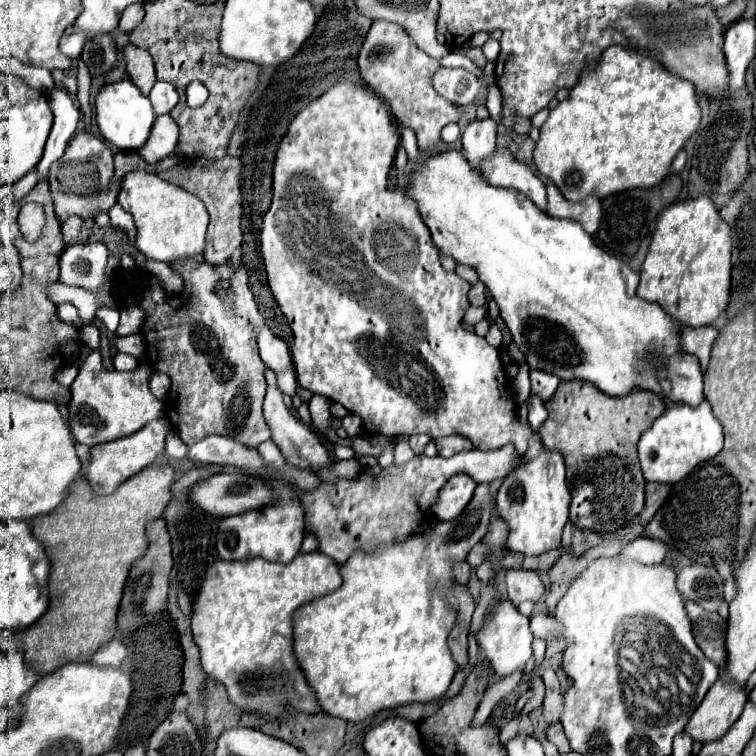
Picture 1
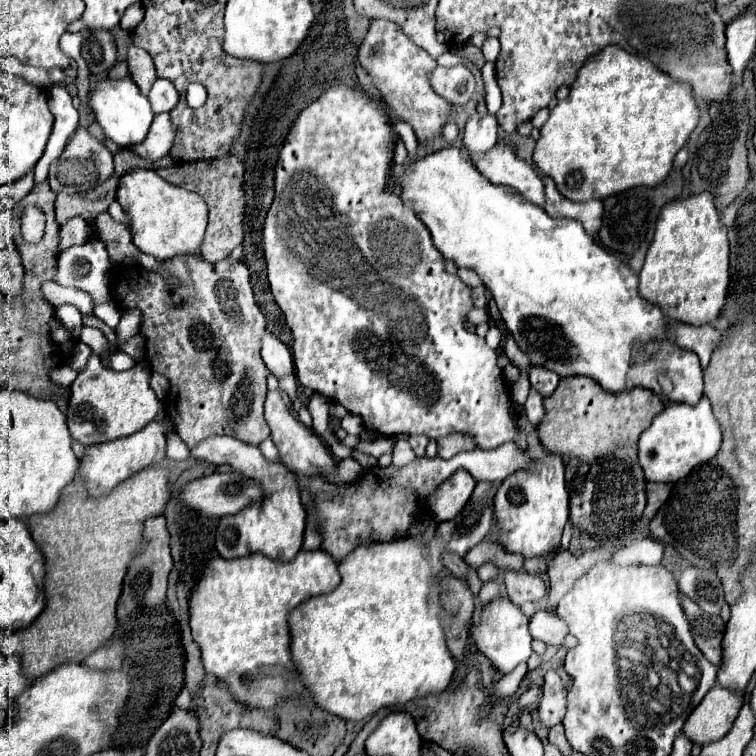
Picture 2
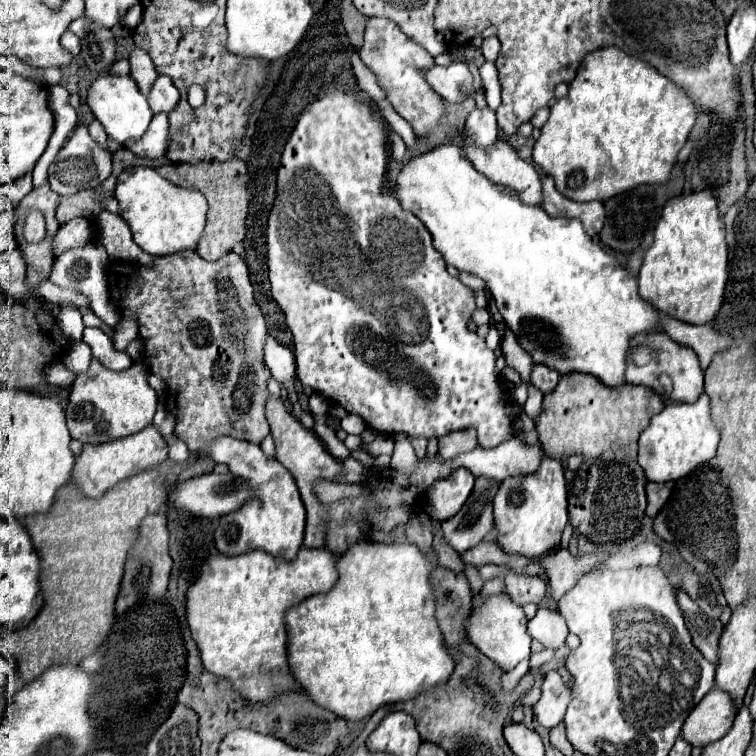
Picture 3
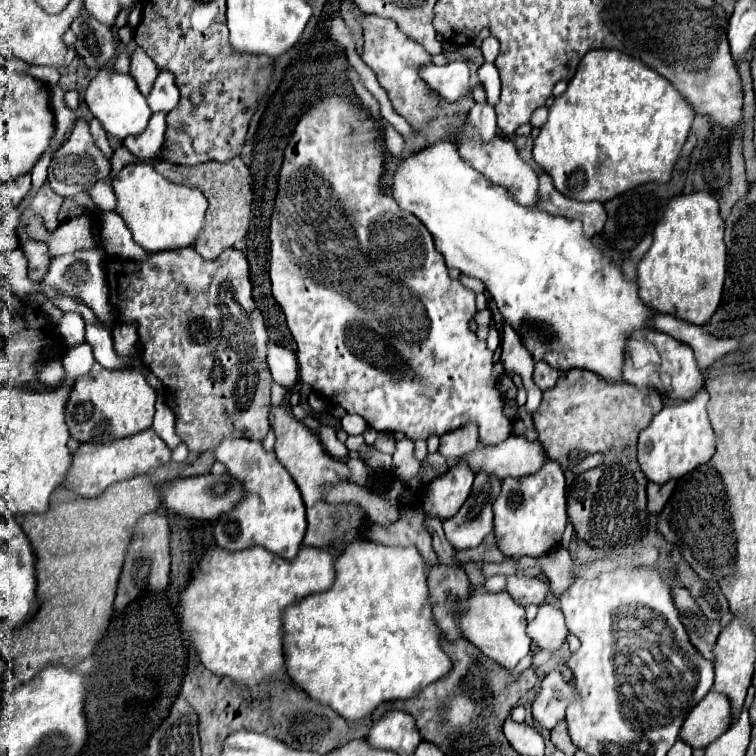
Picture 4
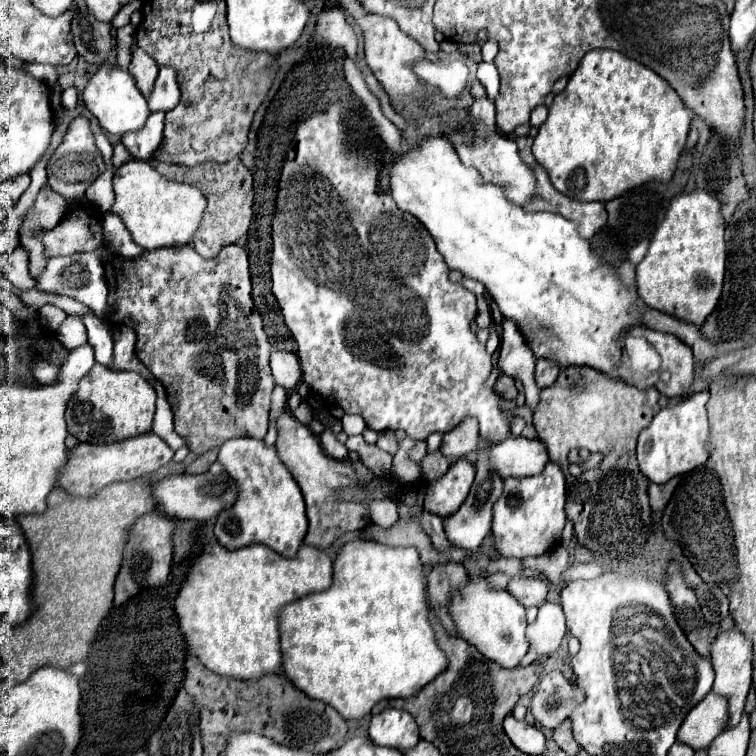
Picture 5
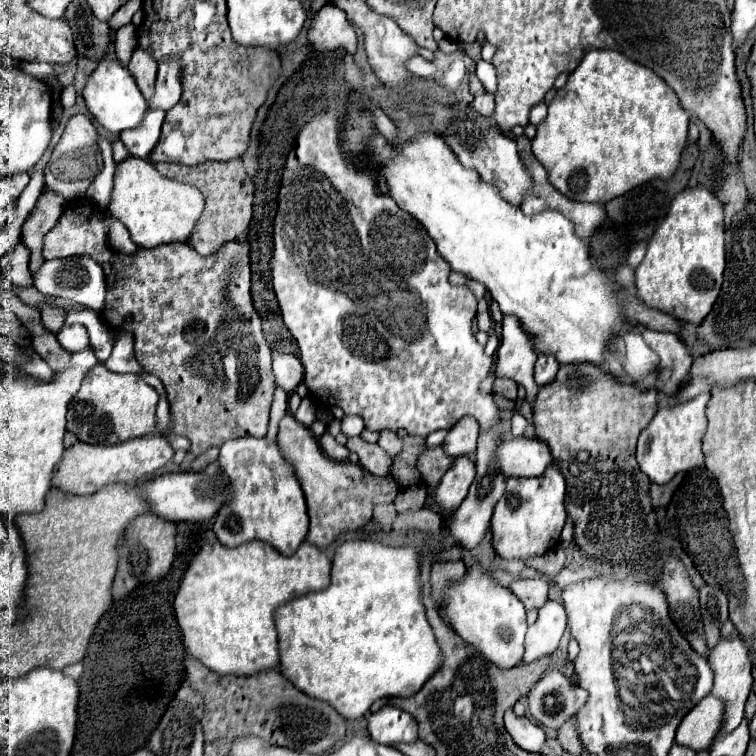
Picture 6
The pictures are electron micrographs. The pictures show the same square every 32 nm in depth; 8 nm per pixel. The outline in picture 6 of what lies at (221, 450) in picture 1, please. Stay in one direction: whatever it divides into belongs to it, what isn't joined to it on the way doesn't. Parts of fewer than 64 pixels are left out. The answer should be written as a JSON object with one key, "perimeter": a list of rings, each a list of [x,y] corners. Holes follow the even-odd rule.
{"perimeter":[[[252,436],[228,440],[220,448],[218,462],[232,480],[232,500],[224,504],[214,522],[214,534],[218,540],[228,548],[262,540],[280,554],[292,556],[306,538],[308,514],[302,488],[292,468],[280,456],[276,442],[270,444],[266,438]]]}

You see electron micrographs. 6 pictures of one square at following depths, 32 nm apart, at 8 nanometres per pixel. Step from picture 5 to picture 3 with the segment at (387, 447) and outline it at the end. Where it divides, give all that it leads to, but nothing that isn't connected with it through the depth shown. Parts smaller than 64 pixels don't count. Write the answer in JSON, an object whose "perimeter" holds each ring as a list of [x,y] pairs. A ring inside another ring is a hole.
{"perimeter":[[[378,434],[374,442],[360,446],[360,450],[368,452],[368,454],[372,454],[372,456],[388,454],[388,452],[392,452],[392,448],[394,448],[394,438],[392,438],[392,436],[382,436],[382,434]]]}

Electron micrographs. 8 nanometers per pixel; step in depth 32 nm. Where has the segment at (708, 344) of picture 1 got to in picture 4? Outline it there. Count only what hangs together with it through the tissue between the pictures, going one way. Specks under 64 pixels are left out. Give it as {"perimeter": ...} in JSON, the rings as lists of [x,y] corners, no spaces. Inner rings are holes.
{"perimeter":[[[656,312],[654,328],[670,334],[672,338],[680,340],[682,344],[688,344],[694,350],[700,368],[708,368],[712,364],[712,360],[716,360],[716,356],[724,356],[724,352],[736,348],[736,344],[738,344],[738,340],[734,340],[734,338],[714,336],[712,332],[706,330],[706,326],[692,326],[688,322],[676,320],[674,316],[658,314],[658,312]]]}

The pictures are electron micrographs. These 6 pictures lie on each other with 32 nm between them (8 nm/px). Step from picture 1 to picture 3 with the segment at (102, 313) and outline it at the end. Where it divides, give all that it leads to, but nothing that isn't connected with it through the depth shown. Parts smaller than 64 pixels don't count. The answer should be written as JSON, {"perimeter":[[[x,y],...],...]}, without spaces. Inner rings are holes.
{"perimeter":[[[92,242],[92,244],[86,244],[82,248],[72,248],[64,254],[60,254],[56,258],[56,264],[52,268],[52,274],[50,274],[50,280],[62,288],[72,288],[72,290],[78,290],[82,292],[84,296],[88,296],[90,300],[90,306],[92,306],[92,312],[104,320],[108,326],[116,326],[118,324],[118,308],[110,302],[108,298],[108,282],[106,282],[106,268],[108,268],[108,254],[104,250],[102,244],[98,242]]]}

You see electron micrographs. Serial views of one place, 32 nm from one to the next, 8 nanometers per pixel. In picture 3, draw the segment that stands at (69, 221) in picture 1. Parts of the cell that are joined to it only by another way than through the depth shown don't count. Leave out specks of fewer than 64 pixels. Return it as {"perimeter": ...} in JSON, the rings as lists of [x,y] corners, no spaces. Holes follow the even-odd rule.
{"perimeter":[[[72,218],[70,222],[62,224],[56,234],[56,256],[60,252],[66,252],[68,248],[84,246],[84,244],[92,242],[94,230],[90,230],[88,224],[90,222],[86,222],[84,218]]]}

